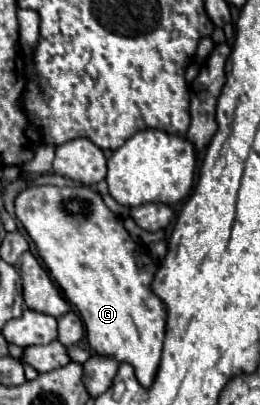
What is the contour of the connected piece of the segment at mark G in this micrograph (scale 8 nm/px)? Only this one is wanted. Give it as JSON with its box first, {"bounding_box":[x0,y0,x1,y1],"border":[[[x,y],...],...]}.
{"bounding_box":[16,186,166,388],"border":[[[34,186],[24,190],[16,198],[16,216],[34,240],[38,254],[42,256],[50,276],[60,284],[68,302],[72,302],[86,326],[86,338],[90,348],[100,356],[110,356],[118,364],[126,362],[134,368],[134,374],[140,386],[150,388],[156,370],[160,366],[162,356],[162,342],[166,332],[166,306],[164,302],[152,292],[152,280],[158,270],[158,264],[150,258],[144,260],[142,248],[132,240],[128,230],[124,228],[122,218],[118,218],[102,200],[102,196],[86,186],[80,188],[58,188],[58,186]]]}

